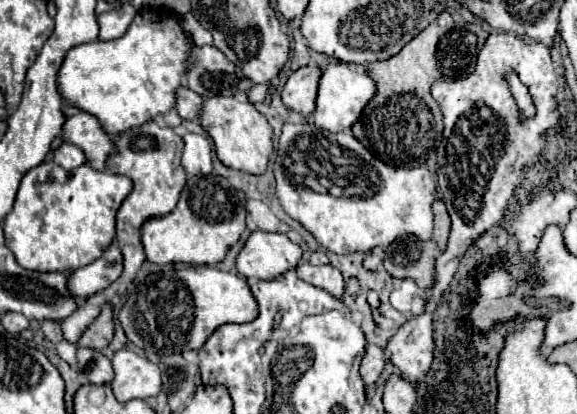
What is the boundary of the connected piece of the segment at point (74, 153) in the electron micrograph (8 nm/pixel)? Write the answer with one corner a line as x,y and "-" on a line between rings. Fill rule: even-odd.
62,143
56,151
54,151
54,161
64,167
64,169
76,169
80,165
86,163
86,157
82,153
82,149
78,149
76,145
70,143

